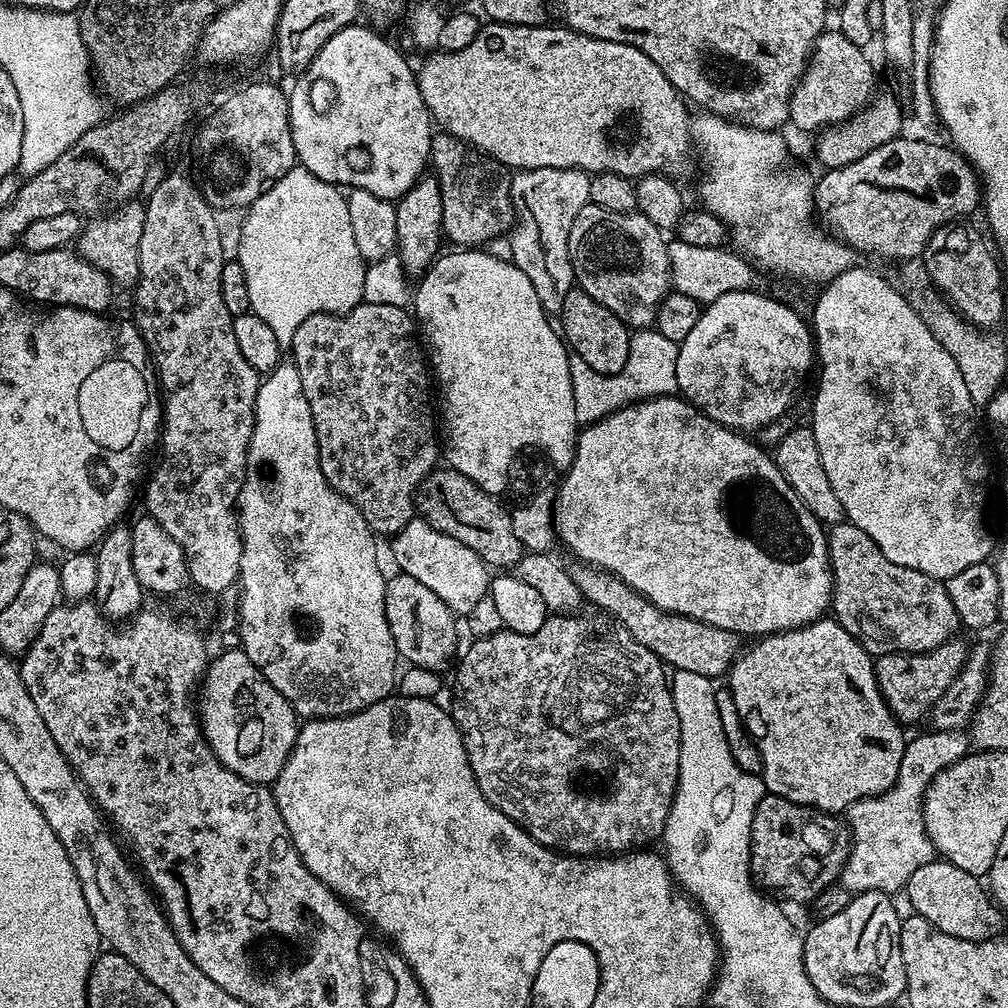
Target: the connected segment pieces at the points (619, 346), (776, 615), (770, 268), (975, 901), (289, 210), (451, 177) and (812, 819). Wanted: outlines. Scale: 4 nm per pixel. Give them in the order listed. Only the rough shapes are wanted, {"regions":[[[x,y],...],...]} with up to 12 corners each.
{"regions":[[[578,286],[558,328],[598,374],[618,374],[630,329]],[[673,394],[577,435],[555,535],[741,638],[829,611],[825,525]],[[701,111],[699,203],[761,273],[815,286],[854,253],[816,232],[781,133]],[[943,858],[914,870],[915,915],[962,941],[1001,933],[979,877]],[[294,166],[234,256],[250,310],[291,345],[362,303],[345,193]],[[445,131],[431,142],[445,237],[480,248],[516,222],[511,173]],[[768,794],[752,824],[761,889],[807,905],[839,881],[843,819]]]}

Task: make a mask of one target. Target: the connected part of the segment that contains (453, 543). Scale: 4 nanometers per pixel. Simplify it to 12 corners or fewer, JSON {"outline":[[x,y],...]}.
{"outline":[[413,518],[392,552],[453,614],[489,595],[489,565]]}

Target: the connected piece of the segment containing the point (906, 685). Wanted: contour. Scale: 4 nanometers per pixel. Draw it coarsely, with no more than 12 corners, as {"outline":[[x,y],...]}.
{"outline":[[953,638],[929,652],[875,657],[901,725],[931,713],[968,661]]}

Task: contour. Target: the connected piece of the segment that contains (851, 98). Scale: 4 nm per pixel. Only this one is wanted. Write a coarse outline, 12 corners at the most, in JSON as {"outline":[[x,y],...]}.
{"outline":[[821,32],[792,91],[791,123],[841,125],[873,99],[865,49]]}

